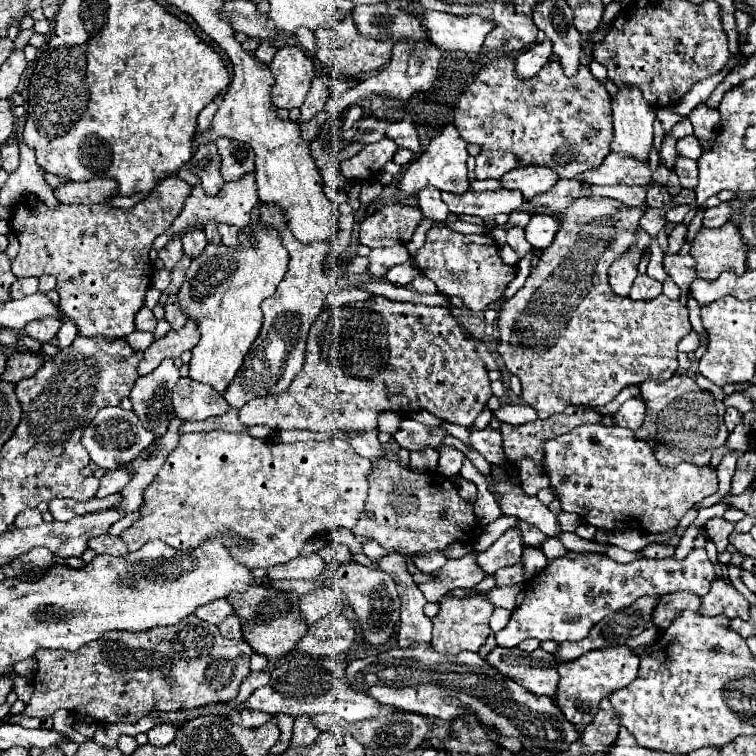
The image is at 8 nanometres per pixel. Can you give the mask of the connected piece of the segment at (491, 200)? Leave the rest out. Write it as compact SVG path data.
M468 189L464 195L444 193L444 203L454 215L466 213L466 215L490 217L498 213L510 215L524 203L524 197L520 191L508 191L508 189L496 189L496 191L484 191L484 193L476 193Z

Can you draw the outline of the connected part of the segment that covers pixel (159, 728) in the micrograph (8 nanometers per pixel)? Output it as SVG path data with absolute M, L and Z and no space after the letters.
M162 723L162 725L156 725L156 727L152 727L146 735L148 735L148 741L152 743L152 745L160 745L160 747L164 747L164 745L168 745L174 737L176 737L176 727L174 725L170 725L170 723Z

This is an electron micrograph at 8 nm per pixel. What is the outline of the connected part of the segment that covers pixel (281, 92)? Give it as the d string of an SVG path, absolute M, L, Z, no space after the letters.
M296 45L280 47L270 63L270 69L276 77L276 85L272 89L276 107L300 107L310 91L310 83L314 79L314 65L304 55L304 51Z

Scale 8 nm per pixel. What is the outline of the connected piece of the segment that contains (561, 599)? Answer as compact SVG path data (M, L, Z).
M692 549L682 561L668 559L638 559L628 565L618 565L606 555L596 553L566 553L554 559L526 585L524 601L512 611L510 623L496 633L500 647L516 647L528 637L540 641L580 641L606 615L630 607L642 595L666 595L678 589L694 591L704 597L710 583L716 579L714 565L708 561L706 549Z

